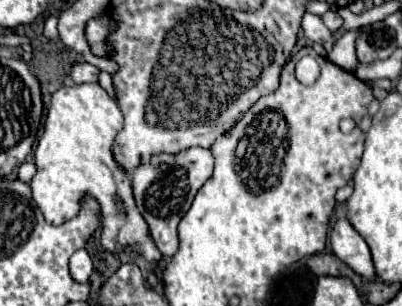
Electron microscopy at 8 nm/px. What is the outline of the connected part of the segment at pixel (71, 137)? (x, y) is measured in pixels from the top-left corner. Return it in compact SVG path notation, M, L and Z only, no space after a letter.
M98 83L60 87L52 95L44 133L40 135L34 151L38 173L30 183L32 197L50 225L62 225L78 215L82 199L90 195L100 205L100 245L104 251L136 251L150 263L160 261L162 253L150 237L146 219L136 207L130 175L112 155L114 137L120 129L122 113L118 103L108 97Z

